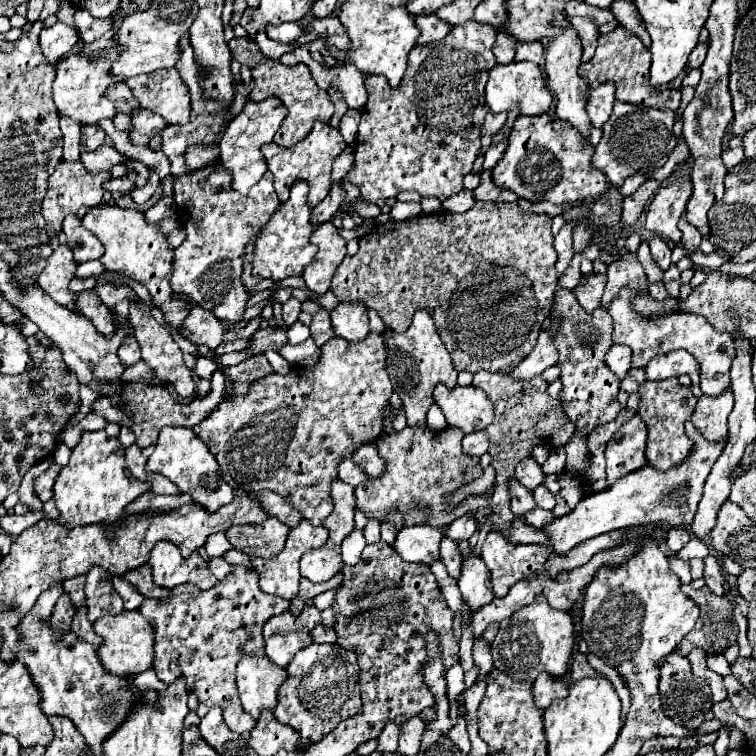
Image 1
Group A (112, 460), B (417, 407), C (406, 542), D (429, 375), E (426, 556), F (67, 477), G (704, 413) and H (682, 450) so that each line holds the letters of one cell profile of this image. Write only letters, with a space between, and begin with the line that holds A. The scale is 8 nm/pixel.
A F
B D
C E
G
H

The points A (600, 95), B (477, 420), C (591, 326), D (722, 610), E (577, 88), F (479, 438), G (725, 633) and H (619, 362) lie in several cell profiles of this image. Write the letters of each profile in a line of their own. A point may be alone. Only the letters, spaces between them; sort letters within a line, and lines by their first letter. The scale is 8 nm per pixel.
A
B
C
D G
E
F
H

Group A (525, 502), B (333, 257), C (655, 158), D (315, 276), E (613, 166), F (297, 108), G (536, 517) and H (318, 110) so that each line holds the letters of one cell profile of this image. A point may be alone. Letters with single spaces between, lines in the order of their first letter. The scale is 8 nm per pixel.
A
B D
C E
F H
G

